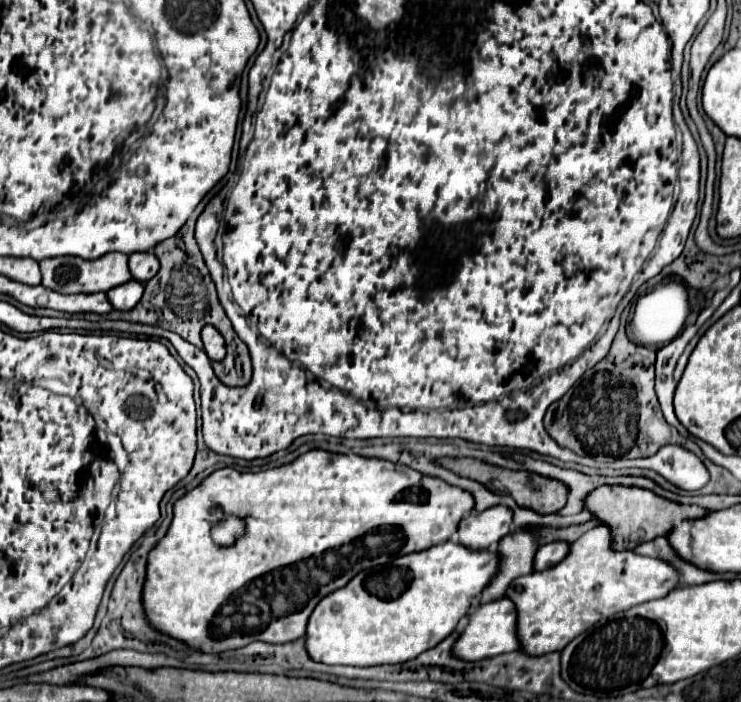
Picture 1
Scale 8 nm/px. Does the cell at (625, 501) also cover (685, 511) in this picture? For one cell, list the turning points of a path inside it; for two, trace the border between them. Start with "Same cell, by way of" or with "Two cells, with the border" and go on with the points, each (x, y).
Same cell, by way of (655, 510)

